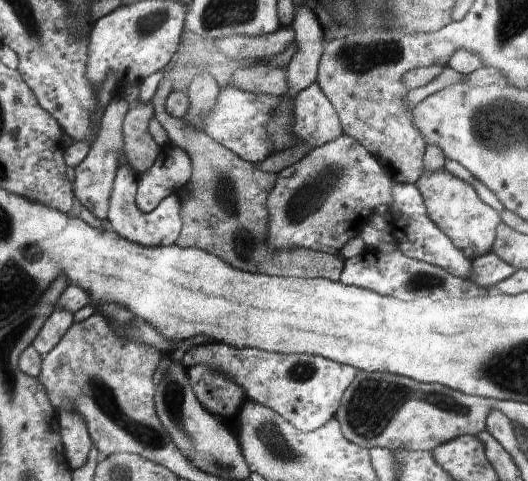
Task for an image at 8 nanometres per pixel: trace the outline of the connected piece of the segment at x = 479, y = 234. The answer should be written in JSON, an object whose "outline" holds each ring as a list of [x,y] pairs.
{"outline":[[[441,170],[435,171],[435,173],[424,172],[415,183],[415,187],[424,197],[425,209],[431,220],[469,260],[473,261],[492,250],[496,239],[496,228],[501,219],[497,212],[477,197],[475,189],[471,185],[467,185],[467,183],[451,177],[451,173]]]}

